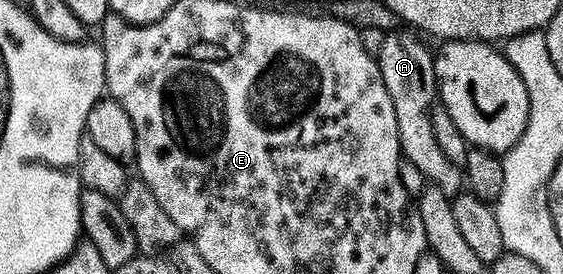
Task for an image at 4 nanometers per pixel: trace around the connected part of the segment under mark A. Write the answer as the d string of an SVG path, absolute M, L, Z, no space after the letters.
M399 28L393 33L385 32L382 51L377 55L376 62L382 71L382 83L386 83L386 91L390 91L390 103L394 103L400 152L403 160L418 167L429 186L438 187L449 198L453 198L465 188L466 178L460 167L446 159L434 139L431 113L438 101L434 53L419 41L421 38L411 28Z

